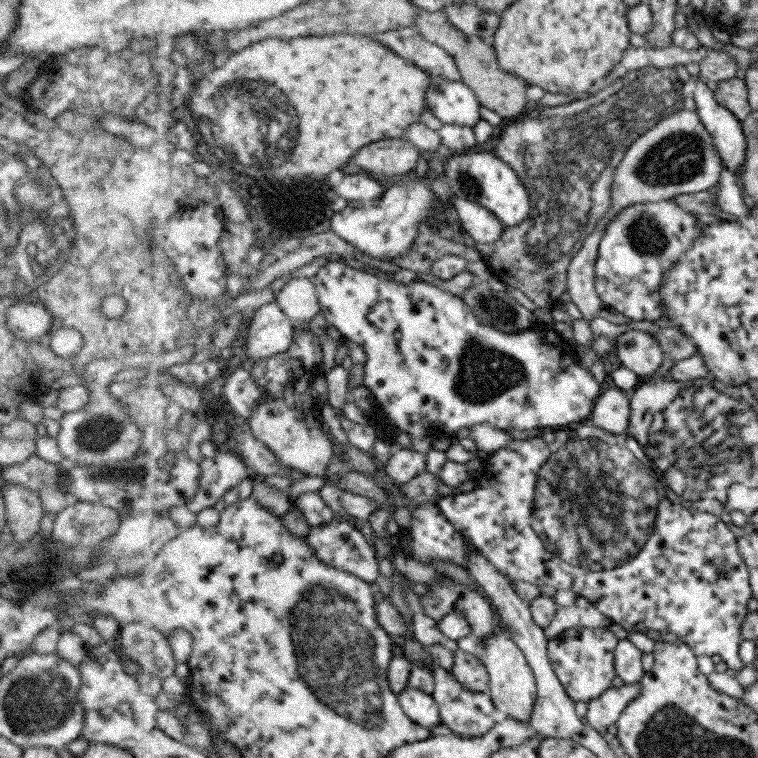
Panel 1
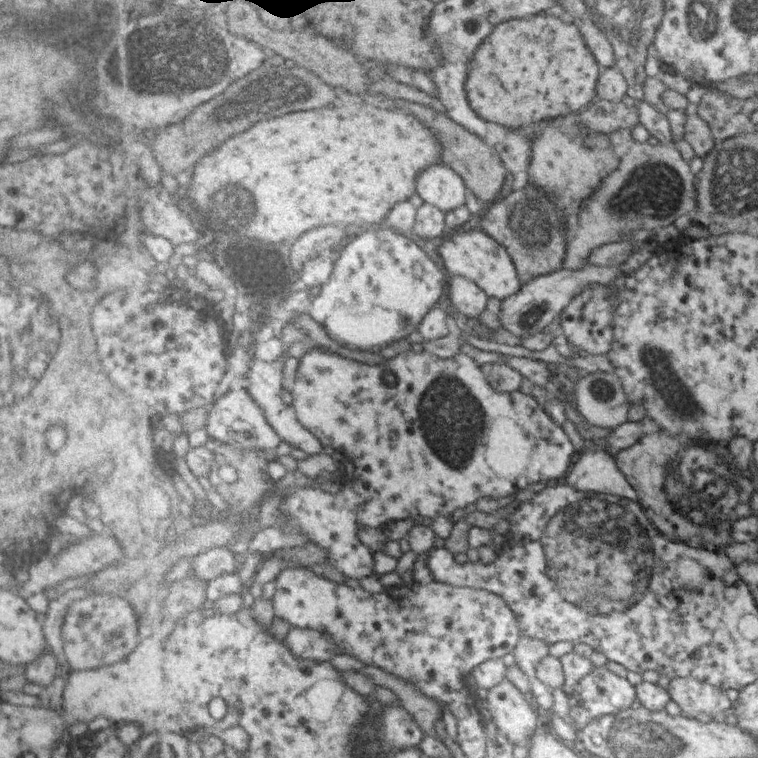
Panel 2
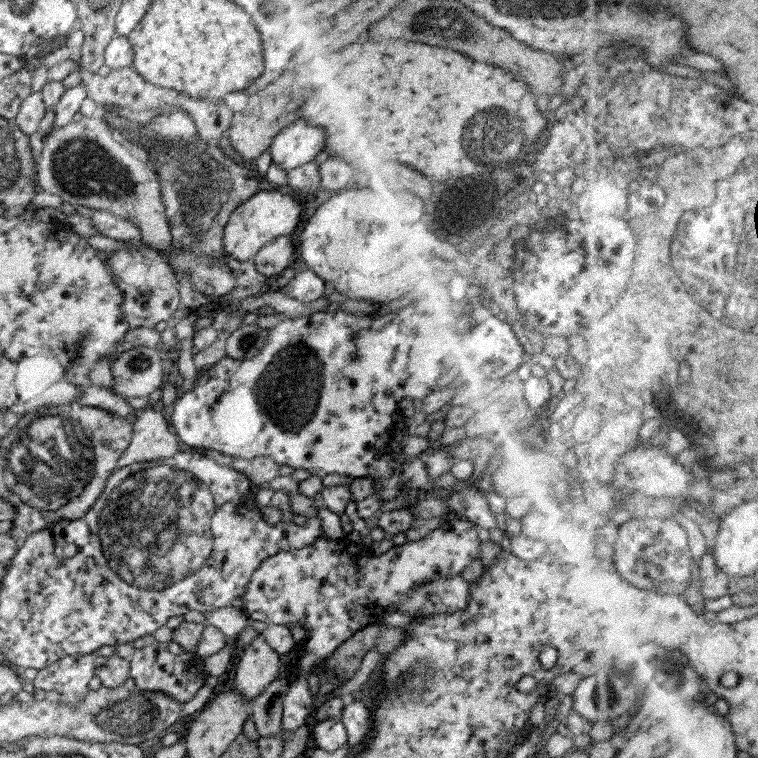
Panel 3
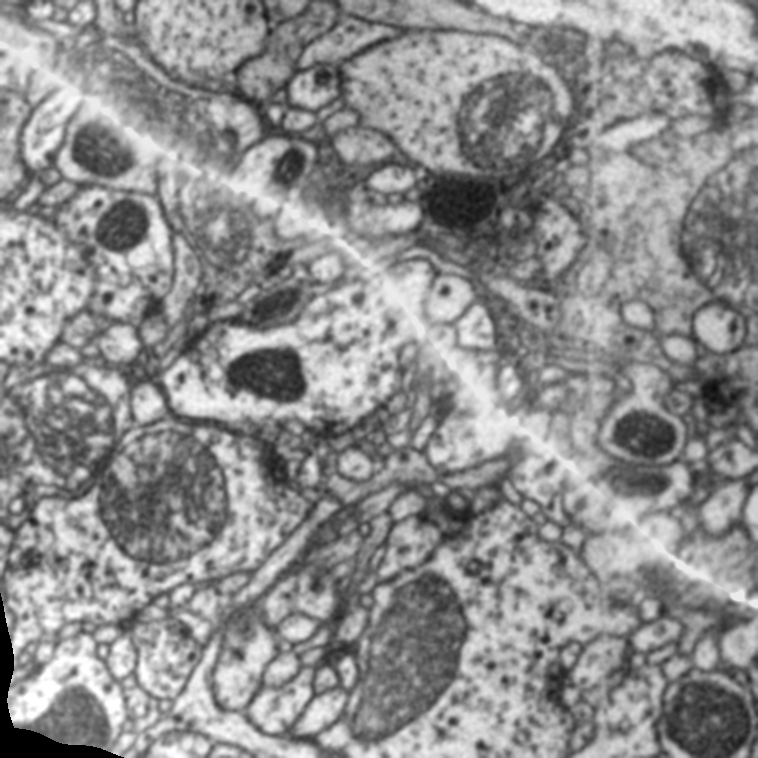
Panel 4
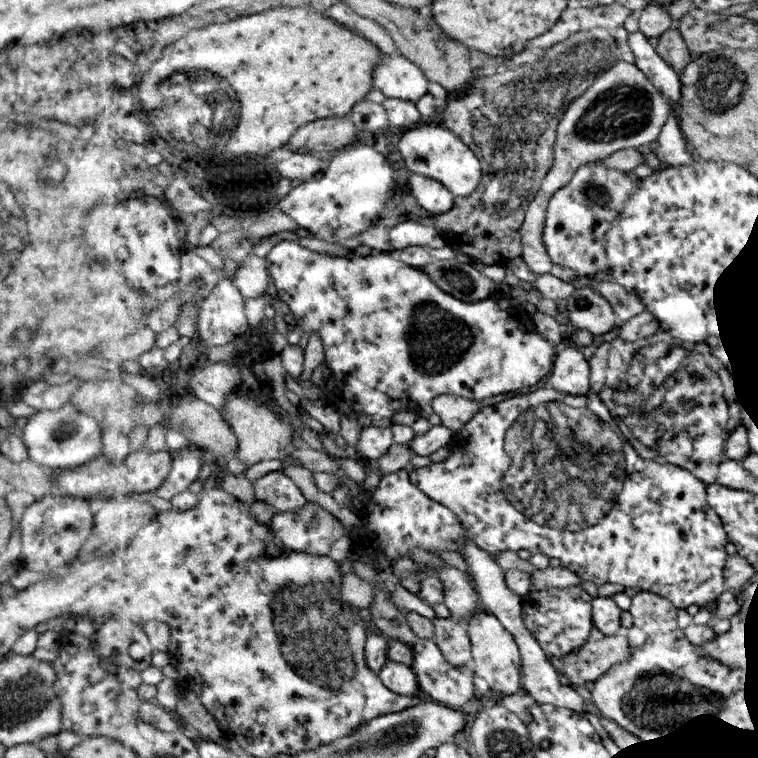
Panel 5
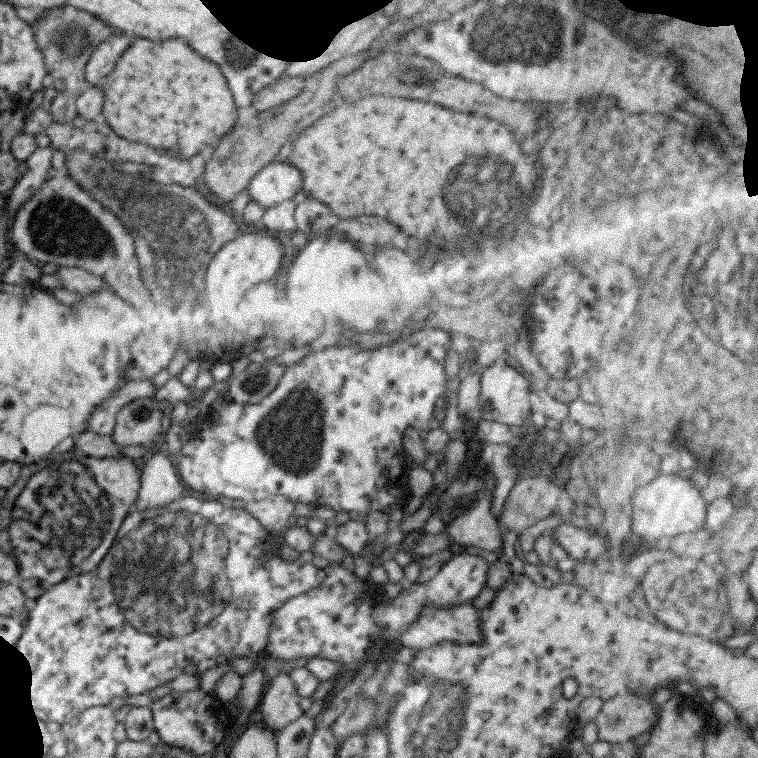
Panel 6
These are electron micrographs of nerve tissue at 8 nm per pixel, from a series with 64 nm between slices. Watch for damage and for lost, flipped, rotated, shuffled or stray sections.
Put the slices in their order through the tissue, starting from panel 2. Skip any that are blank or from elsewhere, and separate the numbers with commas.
2, 3, 6, 5, 1, 4

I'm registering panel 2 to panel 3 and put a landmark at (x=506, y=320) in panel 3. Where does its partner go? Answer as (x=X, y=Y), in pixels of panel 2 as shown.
(x=228, y=390)

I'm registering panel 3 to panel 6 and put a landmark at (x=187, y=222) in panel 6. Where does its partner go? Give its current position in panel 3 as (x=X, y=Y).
(x=212, y=173)

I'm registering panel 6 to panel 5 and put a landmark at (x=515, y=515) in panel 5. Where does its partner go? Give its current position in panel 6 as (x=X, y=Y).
(x=223, y=619)

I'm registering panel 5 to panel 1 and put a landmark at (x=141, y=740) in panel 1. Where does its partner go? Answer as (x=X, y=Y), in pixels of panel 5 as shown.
(x=125, y=730)

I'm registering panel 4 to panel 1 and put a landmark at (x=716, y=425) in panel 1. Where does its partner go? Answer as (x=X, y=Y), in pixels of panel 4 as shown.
(x=44, y=412)

